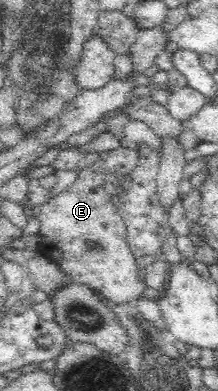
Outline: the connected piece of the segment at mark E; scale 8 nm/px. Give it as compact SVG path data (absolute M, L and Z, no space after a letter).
M120 152L118 154L102 154L100 162L71 176L74 179L74 184L71 184L67 190L52 200L34 207L32 211L33 216L40 221L37 233L39 240L37 251L58 265L58 268L65 272L68 279L93 288L115 306L137 301L142 297L147 286L145 279L140 279L138 275L137 258L129 248L124 219L118 214L115 202L104 187L106 183L104 176L108 176L108 174L104 174L102 170L107 171L112 168L112 170L116 170L116 174L124 174L126 170L134 170L136 162L138 162L138 152L134 152L134 154L120 154Z

